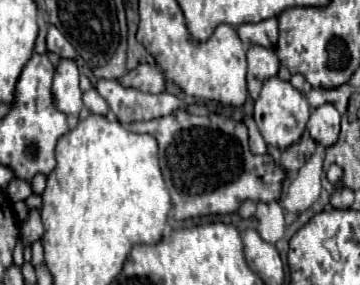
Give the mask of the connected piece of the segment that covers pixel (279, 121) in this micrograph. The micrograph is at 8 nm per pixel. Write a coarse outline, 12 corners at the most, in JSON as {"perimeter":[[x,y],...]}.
{"perimeter":[[279,77],[263,83],[255,123],[287,149],[309,121],[307,99]]}

